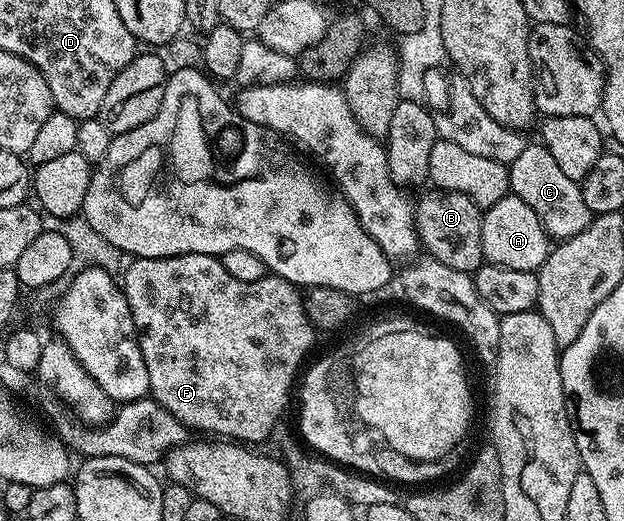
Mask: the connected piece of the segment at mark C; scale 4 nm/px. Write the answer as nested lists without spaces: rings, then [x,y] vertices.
[[[539,143],[525,144],[522,155],[514,159],[508,166],[508,187],[511,196],[522,199],[534,215],[542,223],[553,242],[559,243],[578,235],[578,231],[585,229],[591,222],[594,214],[586,207],[586,199],[582,199],[580,182],[568,178],[558,167],[550,151]]]

